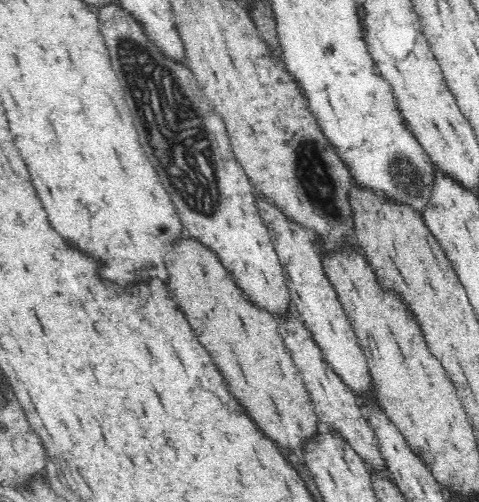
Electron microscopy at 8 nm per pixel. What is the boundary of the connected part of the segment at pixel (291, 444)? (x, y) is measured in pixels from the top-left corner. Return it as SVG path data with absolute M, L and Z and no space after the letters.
M182 238L166 256L166 266L170 270L170 288L174 296L184 308L186 318L190 316L188 322L198 342L202 342L214 362L220 364L218 370L226 380L230 394L238 396L236 400L244 406L254 424L270 440L274 440L278 448L288 450L292 454L302 452L306 440L318 434L320 423L302 375L299 374L290 351L278 332L277 319L249 301L238 288L238 283L234 281L230 271L226 270L218 257L197 238Z

